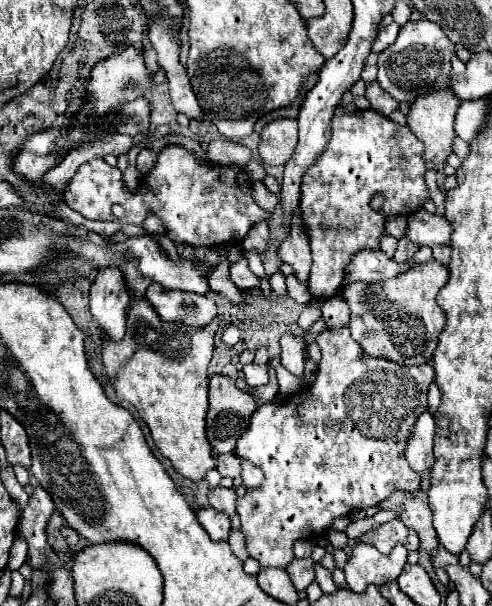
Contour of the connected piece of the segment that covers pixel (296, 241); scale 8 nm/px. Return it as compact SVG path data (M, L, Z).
M298 211L298 215L294 215L294 231L290 231L290 235L280 243L276 255L284 263L292 265L294 277L298 281L306 281L308 279L308 271L310 271L310 247L308 247L308 239L306 239L304 227L302 227L300 211Z

